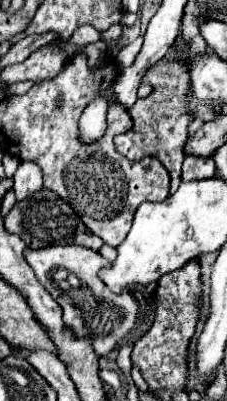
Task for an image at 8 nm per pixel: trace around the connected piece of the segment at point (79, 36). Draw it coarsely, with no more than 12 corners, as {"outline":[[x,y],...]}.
{"outline":[[82,25],[68,42],[81,46],[100,40],[101,32]]}

